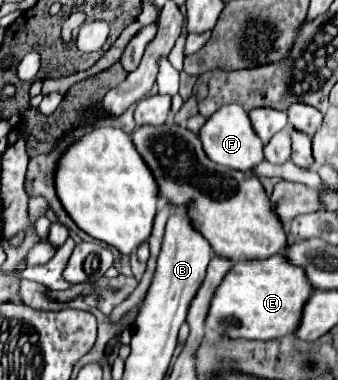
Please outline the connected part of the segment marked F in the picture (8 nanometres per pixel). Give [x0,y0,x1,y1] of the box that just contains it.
[199,104,263,172]

